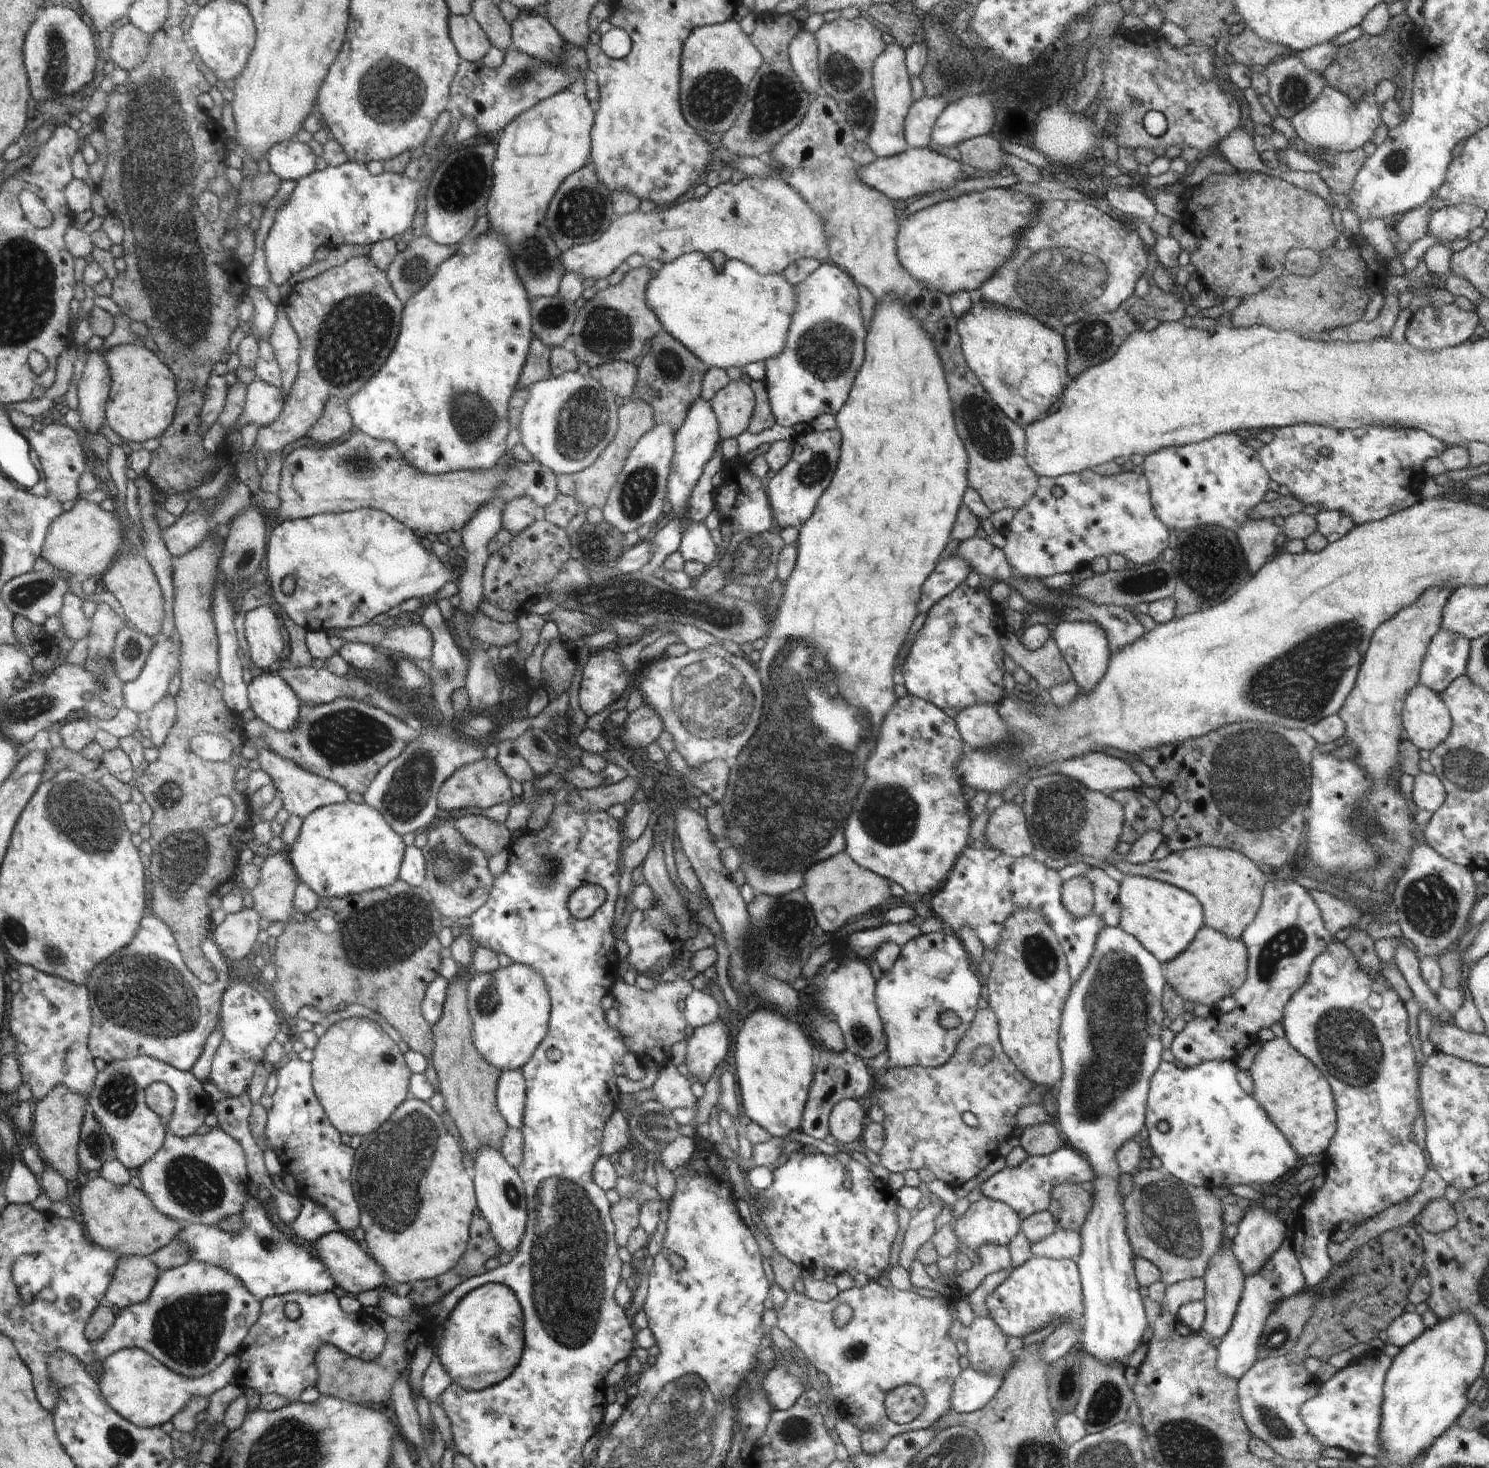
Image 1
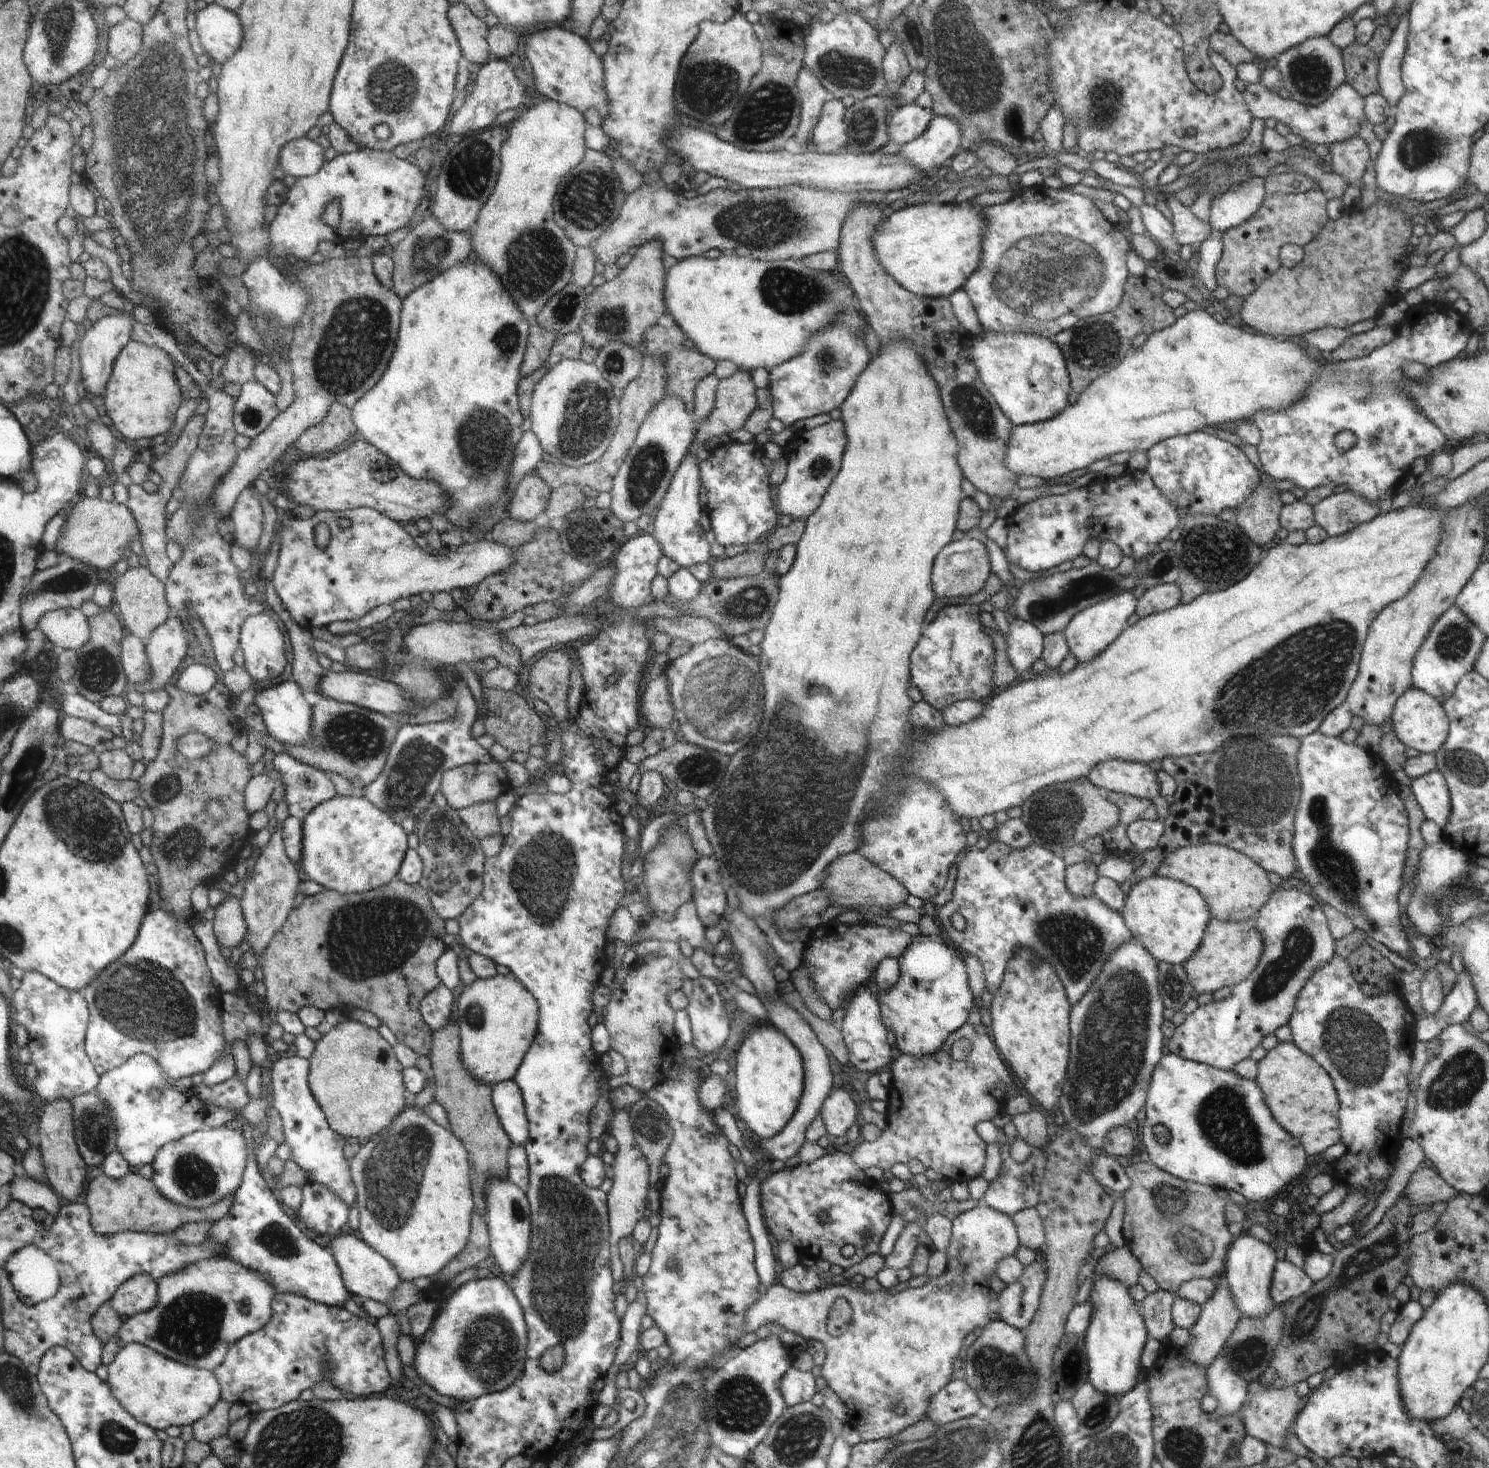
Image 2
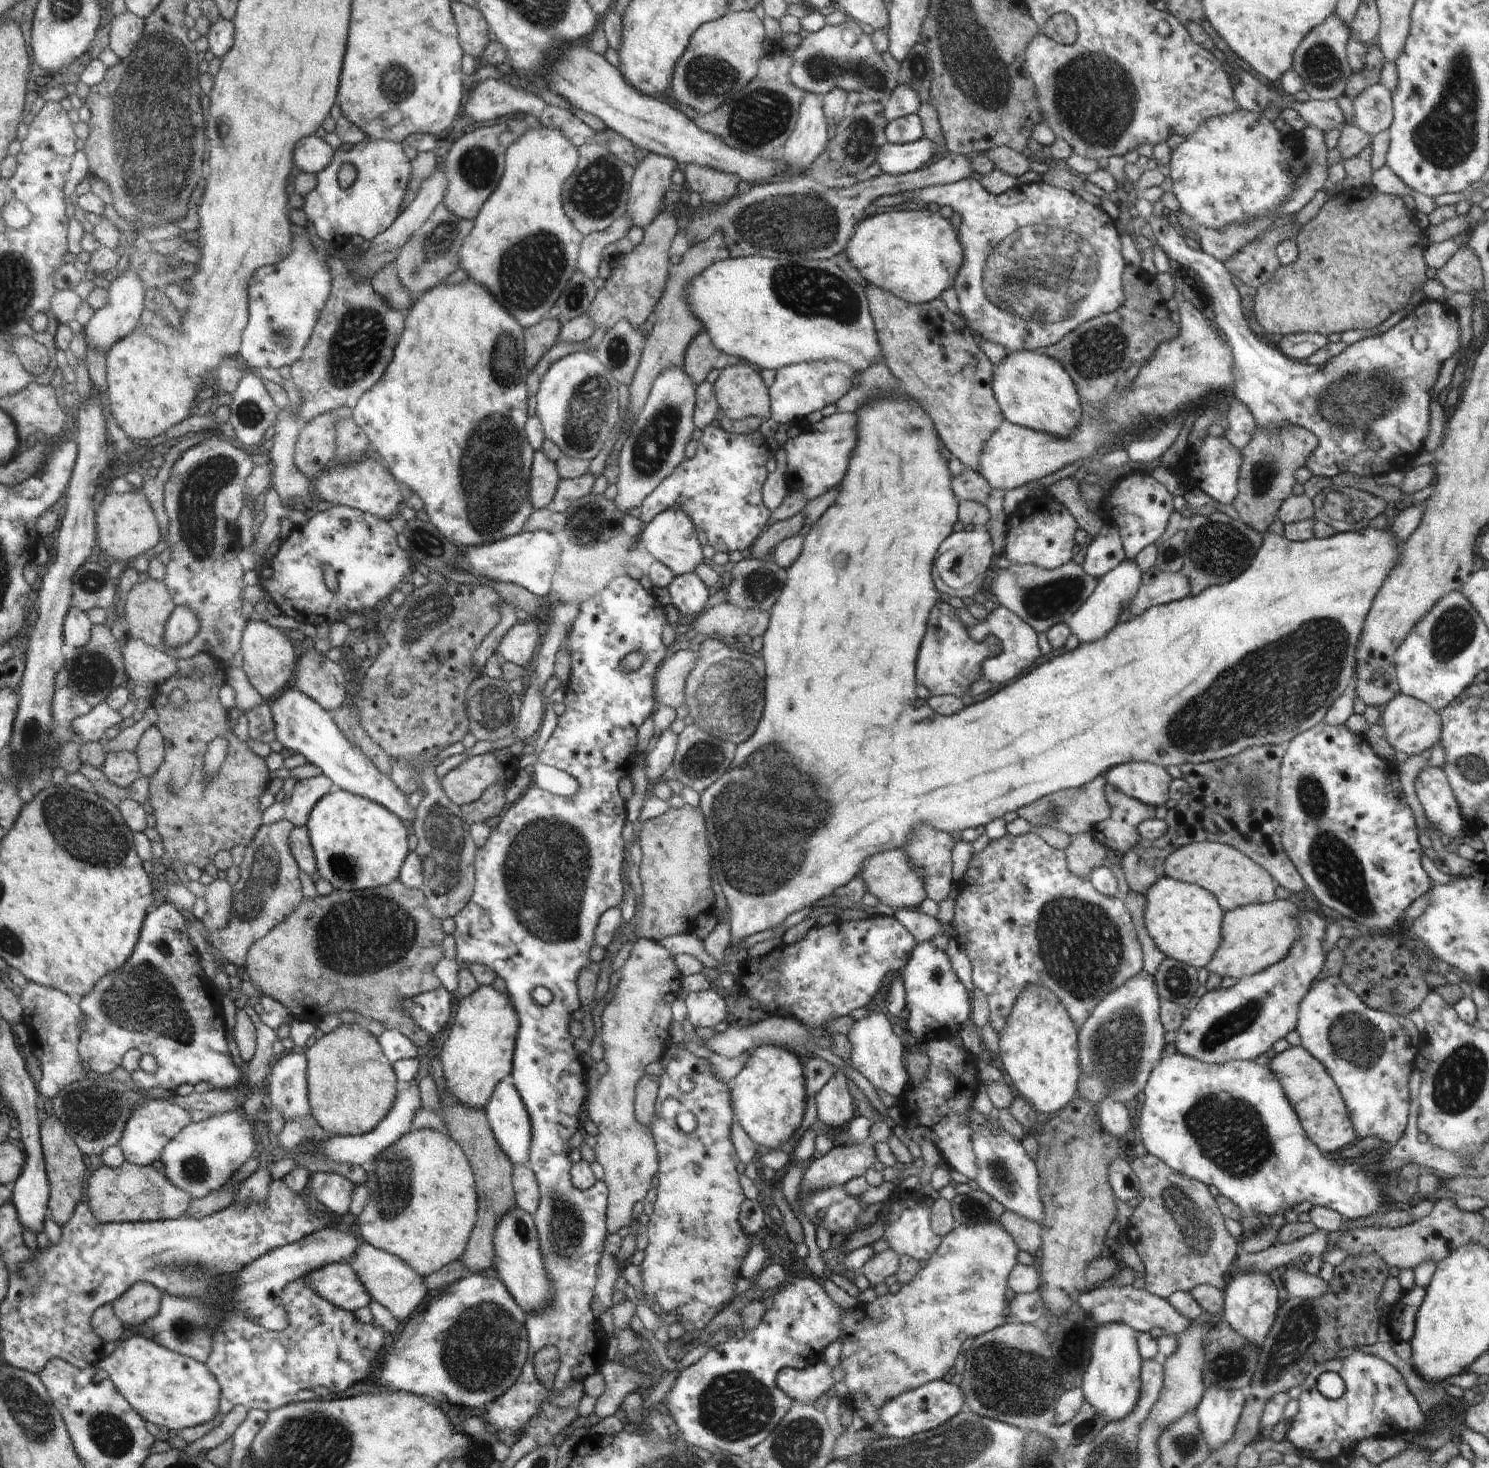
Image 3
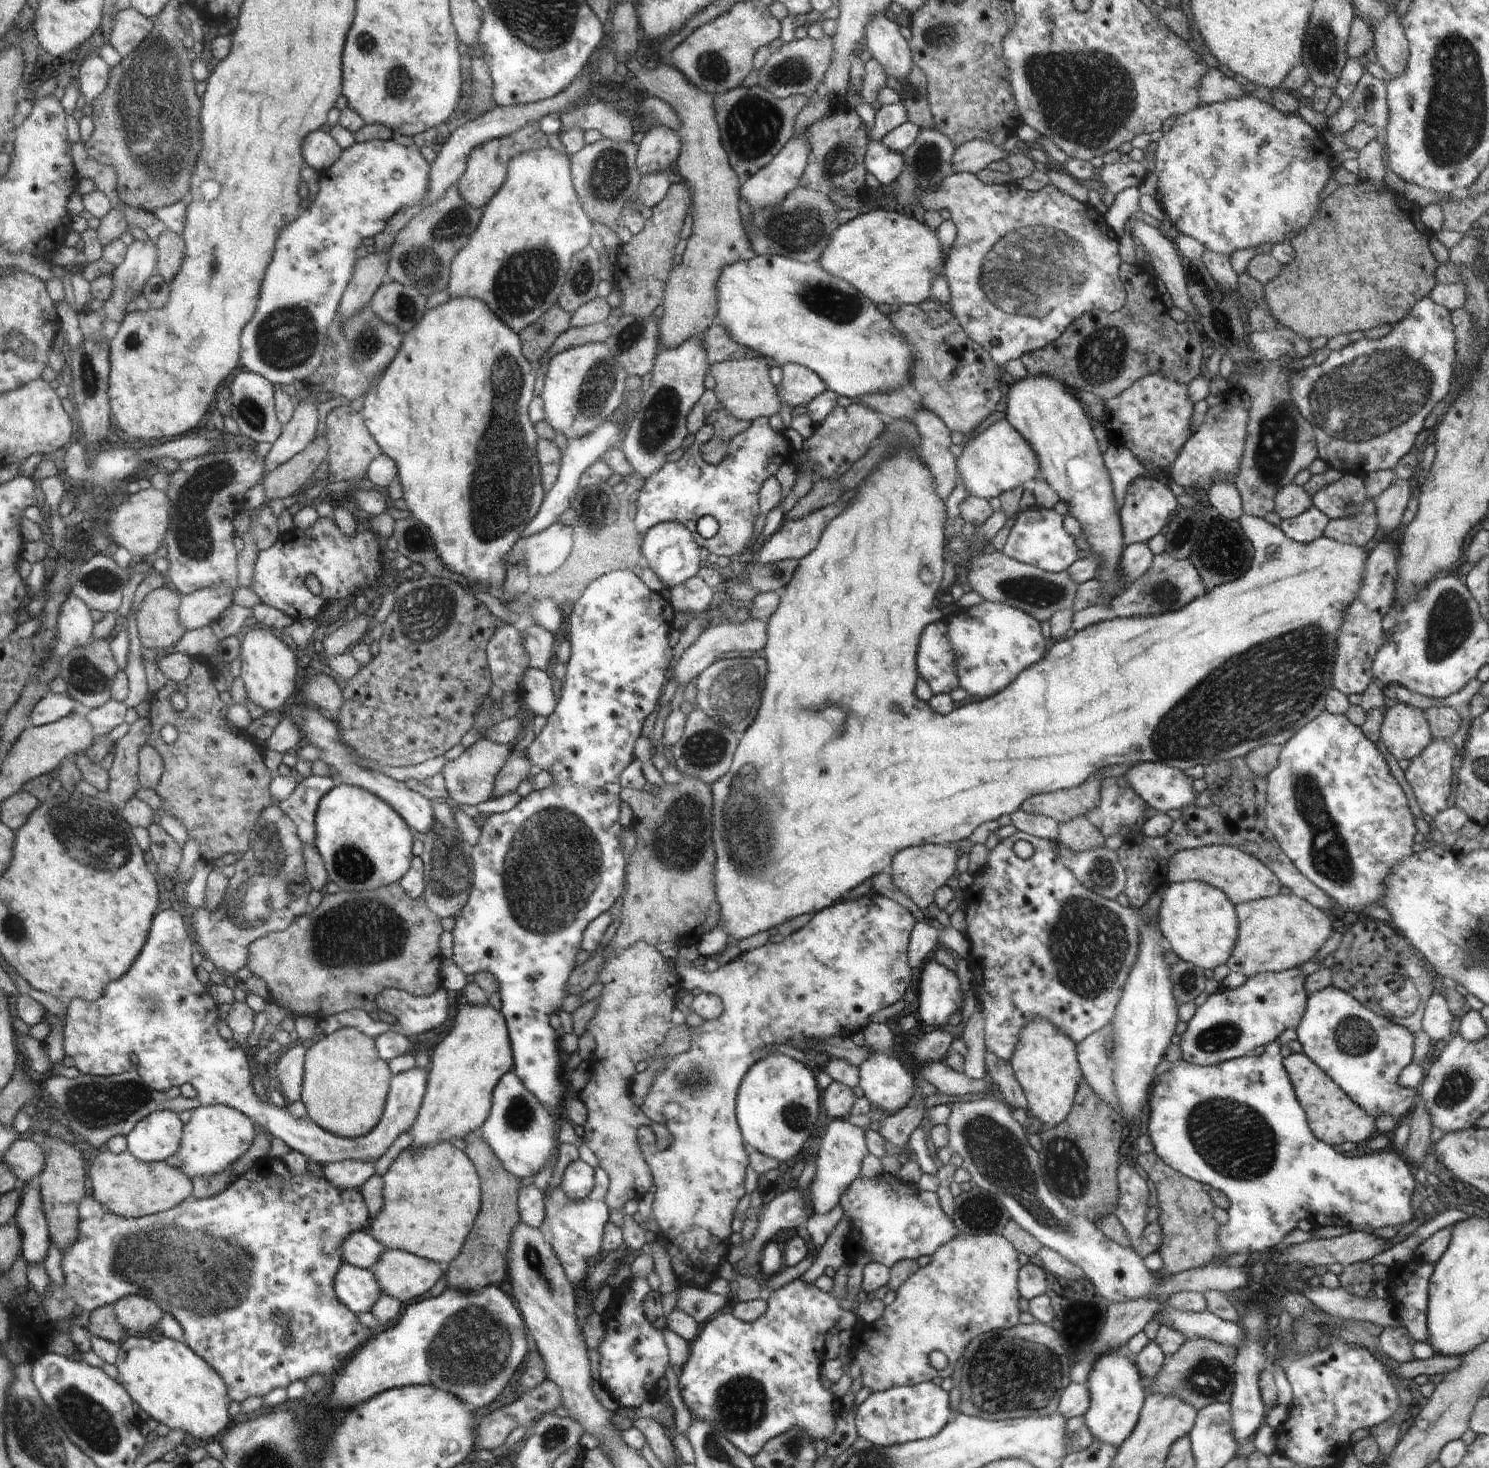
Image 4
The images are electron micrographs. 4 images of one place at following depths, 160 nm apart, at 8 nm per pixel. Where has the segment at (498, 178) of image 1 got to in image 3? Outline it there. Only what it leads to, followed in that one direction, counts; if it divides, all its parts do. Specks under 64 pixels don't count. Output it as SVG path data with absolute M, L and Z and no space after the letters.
M542 124L529 127L526 138L513 143L514 146L509 146L510 158L505 158L506 178L501 178L498 194L482 206L473 220L472 232L462 245L462 268L466 270L468 279L486 286L522 326L531 327L548 315L578 271L584 235L568 218L562 194L568 178L580 163L580 152L560 129Z

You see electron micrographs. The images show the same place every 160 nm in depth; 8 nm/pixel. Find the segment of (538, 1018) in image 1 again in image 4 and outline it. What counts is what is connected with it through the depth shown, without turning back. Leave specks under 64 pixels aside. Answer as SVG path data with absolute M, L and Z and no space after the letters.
M462 1005L454 1018L454 1026L450 1033L436 1045L430 1053L430 1073L426 1085L424 1104L421 1105L417 1120L413 1128L409 1130L412 1135L413 1149L422 1149L436 1145L442 1141L451 1142L454 1138L468 1136L488 1118L492 1093L498 1081L504 1073L513 1070L515 1065L513 1058L512 1040L509 1038L508 1023L501 1011L494 1009L492 1005Z

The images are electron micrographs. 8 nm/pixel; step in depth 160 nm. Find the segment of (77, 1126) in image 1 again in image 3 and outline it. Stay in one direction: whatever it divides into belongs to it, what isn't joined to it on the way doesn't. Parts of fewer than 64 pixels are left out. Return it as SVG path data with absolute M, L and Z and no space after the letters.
M44 1116L41 1128L43 1147L47 1164L49 1165L49 1177L52 1186L50 1208L52 1216L62 1225L73 1220L86 1194L86 1158L81 1146L68 1134L64 1122L59 1116Z

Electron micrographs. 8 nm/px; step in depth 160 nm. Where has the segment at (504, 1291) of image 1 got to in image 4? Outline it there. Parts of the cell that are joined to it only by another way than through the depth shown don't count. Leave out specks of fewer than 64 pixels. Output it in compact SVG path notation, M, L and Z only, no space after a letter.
M486 1285L480 1289L446 1287L439 1296L410 1303L404 1307L396 1322L382 1328L362 1350L350 1356L340 1372L335 1374L330 1404L334 1402L336 1406L358 1406L396 1387L430 1385L449 1391L475 1410L488 1406L506 1388L524 1356L528 1354L528 1334L518 1309L498 1285Z

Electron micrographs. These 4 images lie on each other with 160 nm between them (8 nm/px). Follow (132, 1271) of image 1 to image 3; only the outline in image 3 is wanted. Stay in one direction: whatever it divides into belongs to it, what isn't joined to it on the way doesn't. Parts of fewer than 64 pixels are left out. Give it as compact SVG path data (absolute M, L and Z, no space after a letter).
M139 1282L123 1294L116 1302L118 1316L125 1322L126 1328L137 1328L156 1317L161 1310L158 1287L149 1282Z

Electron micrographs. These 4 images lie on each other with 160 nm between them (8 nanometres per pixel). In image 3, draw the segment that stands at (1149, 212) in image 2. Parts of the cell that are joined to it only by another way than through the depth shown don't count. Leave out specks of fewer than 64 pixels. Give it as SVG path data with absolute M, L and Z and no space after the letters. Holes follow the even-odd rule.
M1154 214L1150 215L1148 218L1148 223L1150 223L1150 228L1156 236L1157 244L1160 245L1164 252L1169 256L1171 261L1180 262L1184 266L1194 270L1196 274L1202 279L1202 284L1206 287L1207 294L1211 298L1211 305L1213 306L1213 313L1215 314L1216 326L1219 326L1224 330L1225 338L1230 346L1232 346L1231 351L1233 354L1233 377L1235 378L1235 383L1233 386L1234 399L1238 399L1246 408L1252 413L1255 423L1258 427L1266 429L1267 427L1277 427L1278 429L1284 429L1285 427L1304 427L1316 436L1318 439L1318 446L1313 450L1313 453L1306 457L1305 466L1307 467L1313 475L1316 476L1328 476L1328 478L1333 478L1336 474L1341 472L1352 472L1352 474L1358 474L1358 476L1373 476L1376 477L1378 474L1386 474L1393 470L1402 470L1410 466L1412 458L1415 454L1418 454L1422 450L1422 445L1426 436L1428 436L1430 429L1430 390L1436 384L1440 368L1442 364L1446 362L1447 358L1452 358L1458 348L1460 348L1460 324L1458 323L1457 311L1452 305L1449 305L1443 301L1435 301L1432 299L1426 299L1420 303L1414 312L1408 317L1404 317L1398 324L1394 327L1386 330L1381 335L1376 335L1372 338L1365 338L1357 343L1351 344L1344 350L1344 352L1332 357L1327 362L1321 365L1311 365L1310 363L1304 365L1300 364L1298 361L1292 360L1290 357L1282 354L1282 352L1276 351L1274 348L1268 347L1268 345L1262 343L1256 337L1256 334L1252 328L1248 327L1246 317L1242 315L1242 308L1240 301L1240 295L1238 289L1234 287L1232 283L1232 275L1226 270L1223 262L1216 260L1213 256L1206 254L1203 250L1192 249L1184 241L1184 234L1179 230L1179 228L1172 222L1169 215L1156 216ZM1369 434L1376 434L1378 438L1381 439L1382 446L1378 451L1372 451L1365 444L1364 438Z

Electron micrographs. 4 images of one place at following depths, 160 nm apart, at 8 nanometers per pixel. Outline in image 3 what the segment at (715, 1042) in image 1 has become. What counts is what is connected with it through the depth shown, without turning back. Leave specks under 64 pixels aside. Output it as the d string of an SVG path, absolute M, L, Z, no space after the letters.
M714 989L690 991L685 998L687 1018L696 1026L714 1028L727 1017L726 1001Z

